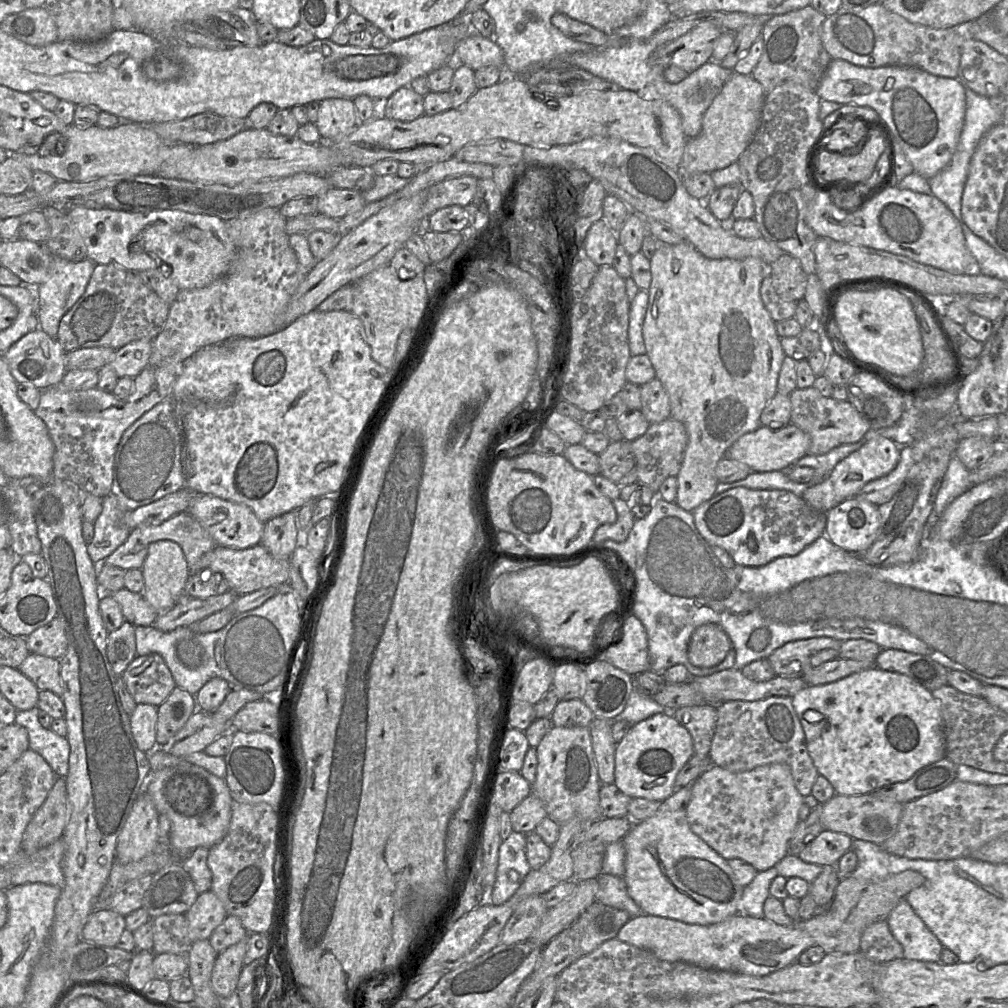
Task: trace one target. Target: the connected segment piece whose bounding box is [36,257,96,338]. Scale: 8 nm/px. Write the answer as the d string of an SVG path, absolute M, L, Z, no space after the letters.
M54 257L50 264L49 277L37 287L39 328L50 337L56 338L61 318L83 295L91 278L95 263L84 258L73 262Z

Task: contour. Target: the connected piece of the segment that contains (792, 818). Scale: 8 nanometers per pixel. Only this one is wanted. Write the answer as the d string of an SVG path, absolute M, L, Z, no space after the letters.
M767 764L744 772L731 772L711 765L690 787L691 798L686 809L690 829L725 860L740 859L761 872L774 867L787 855L788 843L800 821L799 810L804 803L787 764Z

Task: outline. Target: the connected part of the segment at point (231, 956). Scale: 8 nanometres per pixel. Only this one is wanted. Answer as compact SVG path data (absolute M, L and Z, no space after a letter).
M248 935L217 955L211 973L211 986L219 998L226 998L236 991L247 943Z

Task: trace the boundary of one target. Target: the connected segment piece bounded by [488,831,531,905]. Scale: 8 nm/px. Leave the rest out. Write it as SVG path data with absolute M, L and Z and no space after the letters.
M512 831L499 847L496 879L488 903L501 905L510 899L530 870L526 857L526 834Z

